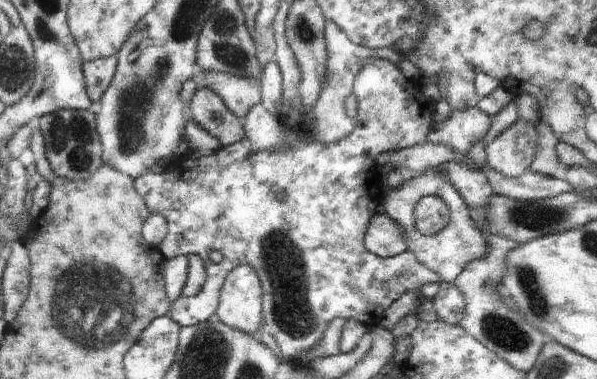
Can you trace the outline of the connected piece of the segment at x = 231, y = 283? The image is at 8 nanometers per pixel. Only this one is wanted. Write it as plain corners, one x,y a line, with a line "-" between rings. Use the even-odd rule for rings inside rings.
237,265
227,273
216,314
225,325
251,336
263,328
262,287
249,265

